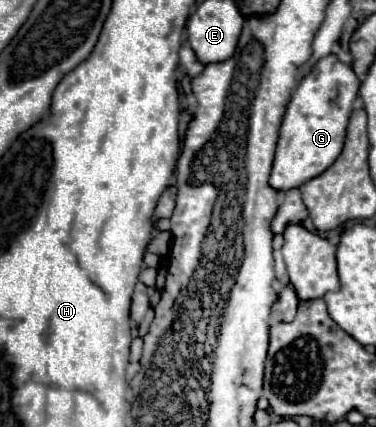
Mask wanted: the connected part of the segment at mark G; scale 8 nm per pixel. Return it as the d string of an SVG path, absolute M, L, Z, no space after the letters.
M334 54L322 58L312 72L294 90L280 126L280 138L270 176L270 186L278 192L300 188L308 180L320 176L340 156L346 136L352 102L358 92L354 70L342 64Z

